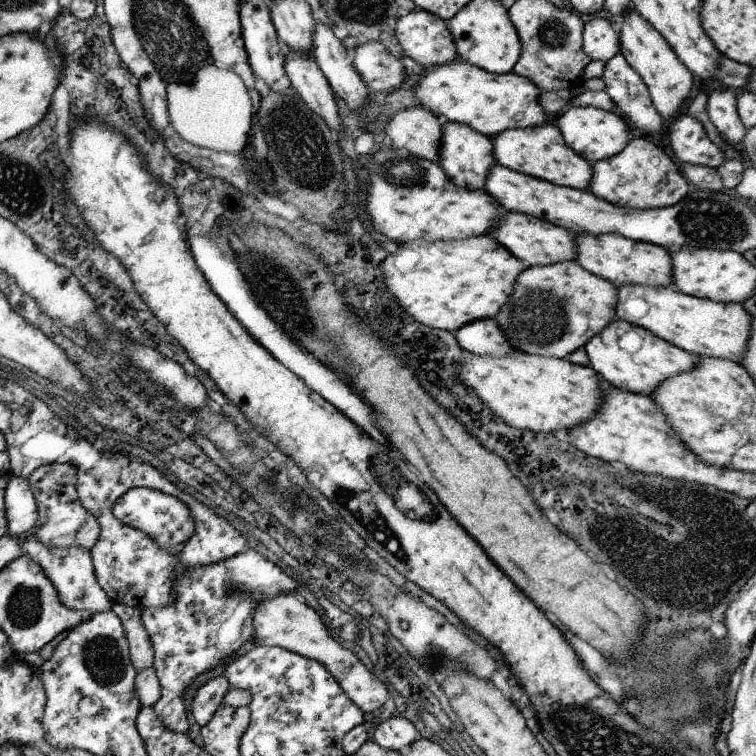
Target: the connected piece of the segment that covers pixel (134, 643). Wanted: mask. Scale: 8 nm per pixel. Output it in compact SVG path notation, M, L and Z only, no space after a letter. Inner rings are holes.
M122 602L113 604L111 610L116 613L116 616L121 617L125 627L125 633L129 639L129 655L132 657L134 668L138 673L146 672L150 666L153 666L155 652L150 636L142 624L142 610L138 607L124 605Z

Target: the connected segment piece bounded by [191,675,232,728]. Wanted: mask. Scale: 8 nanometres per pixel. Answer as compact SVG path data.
M224 675L212 678L202 684L192 700L191 714L197 728L206 726L222 704L222 700L229 694L232 685L226 680Z

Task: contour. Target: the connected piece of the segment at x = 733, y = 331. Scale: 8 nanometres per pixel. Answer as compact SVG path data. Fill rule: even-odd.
M628 284L618 289L618 304L615 316L632 324L642 326L658 336L698 357L714 357L731 360L742 364L750 334L752 334L753 316L747 311L747 305L716 302L710 299L701 299L697 296L674 292L674 289L654 288L654 286L638 286Z

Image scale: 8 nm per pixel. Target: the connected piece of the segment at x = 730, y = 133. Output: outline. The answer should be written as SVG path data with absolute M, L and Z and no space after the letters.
M728 88L714 89L708 96L706 111L720 136L728 144L740 147L746 134L738 110L736 92Z

